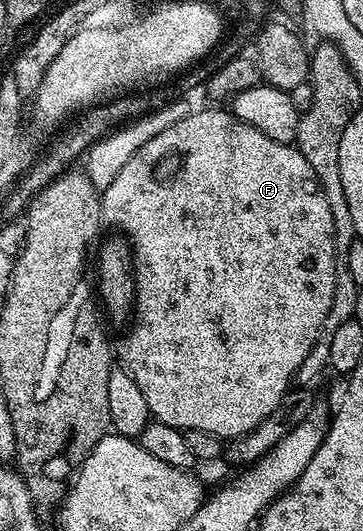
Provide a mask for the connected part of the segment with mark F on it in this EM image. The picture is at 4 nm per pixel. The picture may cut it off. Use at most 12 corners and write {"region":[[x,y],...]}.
{"region":[[191,111],[101,189],[124,367],[233,442],[338,285],[308,158]]}

